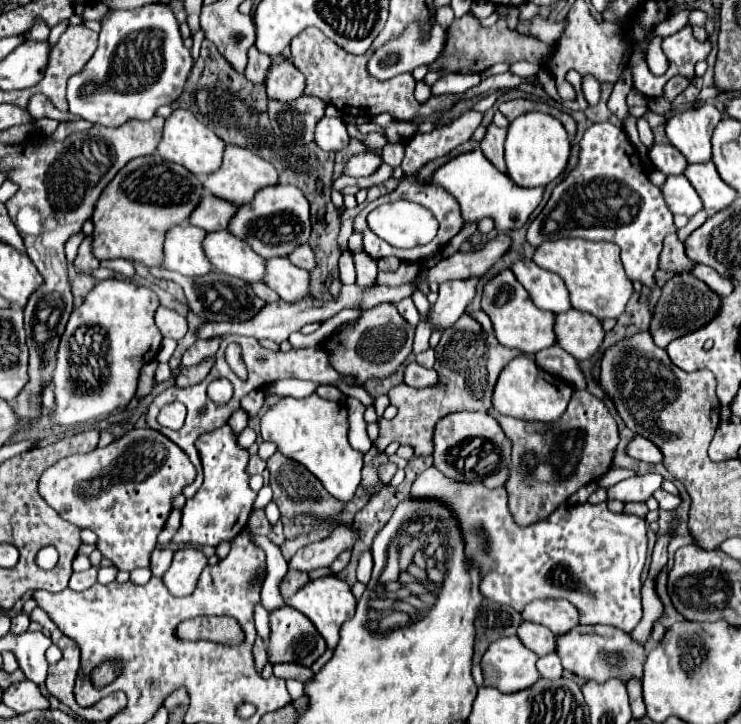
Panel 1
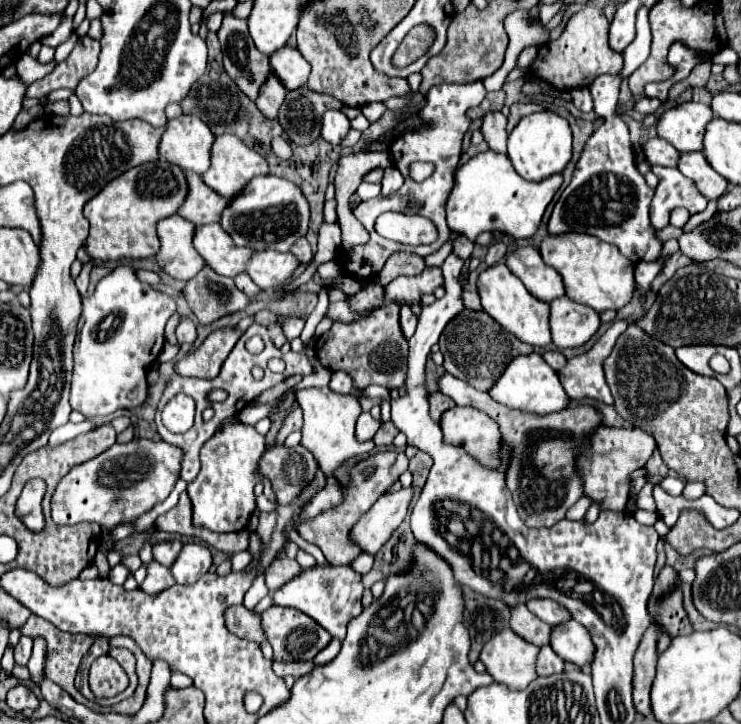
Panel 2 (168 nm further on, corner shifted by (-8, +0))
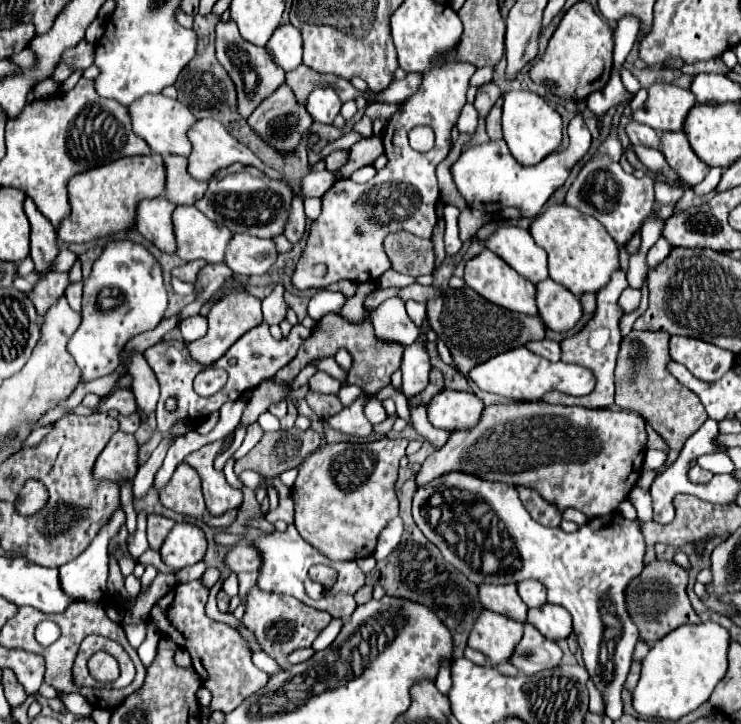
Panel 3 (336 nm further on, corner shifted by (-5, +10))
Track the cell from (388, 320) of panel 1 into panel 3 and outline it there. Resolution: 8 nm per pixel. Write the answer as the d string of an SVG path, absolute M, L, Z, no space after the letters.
M364 310L364 320L362 322L350 322L340 314L326 314L320 322L316 322L316 326L312 328L312 336L302 344L300 352L296 354L296 358L286 364L284 368L280 368L274 376L269 379L283 380L291 382L292 378L312 360L312 358L320 358L320 356L334 356L340 348L346 348L352 354L352 368L348 372L348 382L350 384L358 384L360 388L364 388L368 394L376 394L382 386L390 384L390 376L400 368L402 362L402 344L382 344L378 340L378 336L374 336L374 328L370 326L370 312Z

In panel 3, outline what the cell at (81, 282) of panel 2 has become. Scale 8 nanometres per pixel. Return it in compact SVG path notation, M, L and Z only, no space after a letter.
M72 282L72 284L68 284L68 288L66 288L66 298L68 298L68 304L76 310L76 312L80 312L80 304L82 304L82 282Z

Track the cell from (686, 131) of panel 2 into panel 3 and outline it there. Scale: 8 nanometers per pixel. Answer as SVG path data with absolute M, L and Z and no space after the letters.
M654 84L648 90L646 104L634 112L634 120L648 124L658 132L682 132L686 114L696 104L696 96L690 90L674 84Z

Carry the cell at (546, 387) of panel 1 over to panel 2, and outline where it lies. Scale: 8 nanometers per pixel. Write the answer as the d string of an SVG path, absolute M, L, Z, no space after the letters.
M533 352L529 356L517 356L505 368L501 378L489 388L489 396L495 402L505 404L509 408L517 408L517 410L525 410L525 412L535 412L535 414L559 412L561 408L565 408L569 404L569 398L565 398L565 392L563 392L563 386L559 382L557 372L537 352Z

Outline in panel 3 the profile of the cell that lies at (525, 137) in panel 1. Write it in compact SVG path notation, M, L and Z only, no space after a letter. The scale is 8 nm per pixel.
M512 90L502 94L504 106L502 106L502 130L504 140L512 152L512 156L522 166L532 166L542 162L548 154L556 152L562 144L562 118L560 114L546 104L544 98L540 98L534 92L528 90Z

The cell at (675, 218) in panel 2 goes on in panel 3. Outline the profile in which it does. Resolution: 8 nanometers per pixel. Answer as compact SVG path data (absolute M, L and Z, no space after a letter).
M656 182L656 204L660 206L666 206L666 204L676 204L682 196L682 190L680 188L672 188L668 184L662 184L662 182Z

